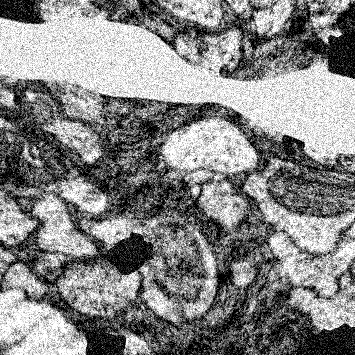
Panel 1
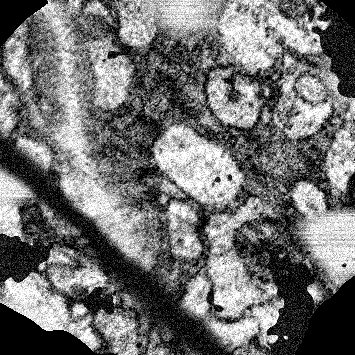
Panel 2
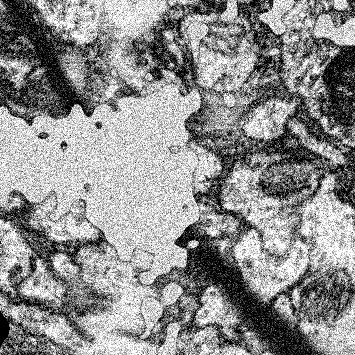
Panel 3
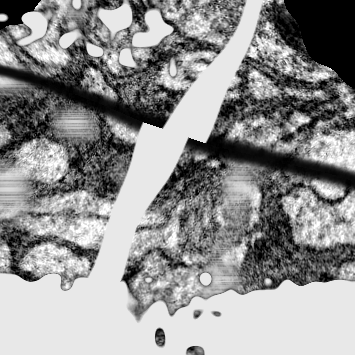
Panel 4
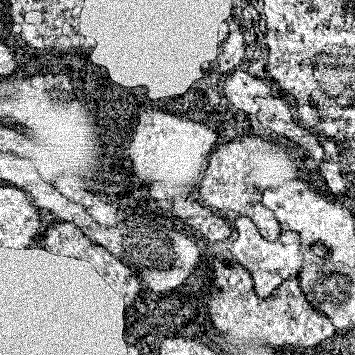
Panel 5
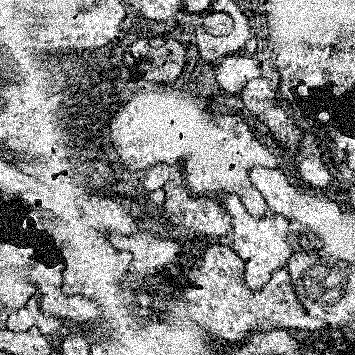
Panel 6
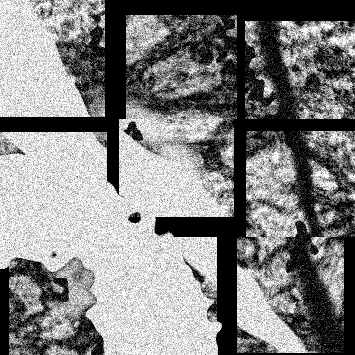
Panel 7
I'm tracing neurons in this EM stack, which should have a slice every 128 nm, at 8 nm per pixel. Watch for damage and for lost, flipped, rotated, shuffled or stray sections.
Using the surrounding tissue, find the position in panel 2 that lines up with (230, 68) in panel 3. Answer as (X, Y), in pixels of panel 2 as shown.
(289, 114)

